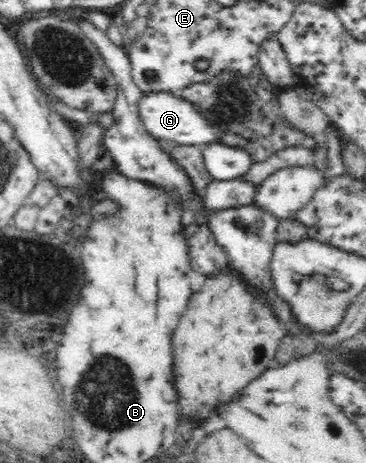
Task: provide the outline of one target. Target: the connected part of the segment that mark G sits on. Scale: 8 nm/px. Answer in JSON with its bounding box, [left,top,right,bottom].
[137,91,221,147]

